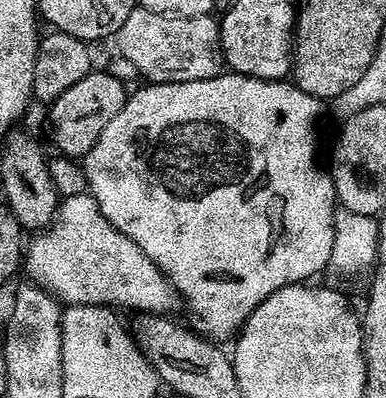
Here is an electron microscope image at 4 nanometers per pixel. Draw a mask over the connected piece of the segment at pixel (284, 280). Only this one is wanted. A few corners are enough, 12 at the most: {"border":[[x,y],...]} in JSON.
{"border":[[132,90],[102,216],[212,340],[329,269],[321,99]]}

